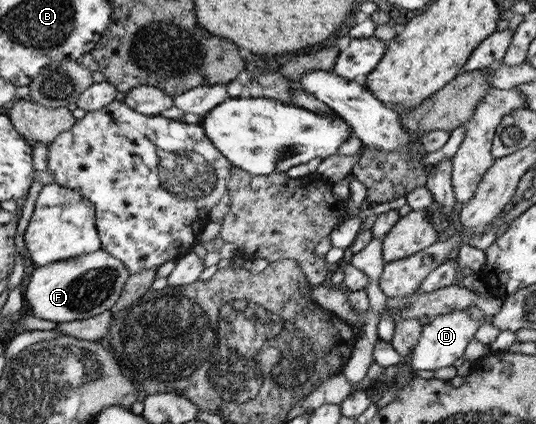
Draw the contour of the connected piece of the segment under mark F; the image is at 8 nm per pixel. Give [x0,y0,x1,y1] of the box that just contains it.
[23,247,131,323]

